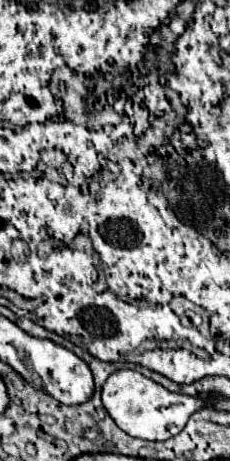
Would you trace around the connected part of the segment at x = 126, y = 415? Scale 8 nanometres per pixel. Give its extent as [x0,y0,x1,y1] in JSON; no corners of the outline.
[102,369,208,441]

